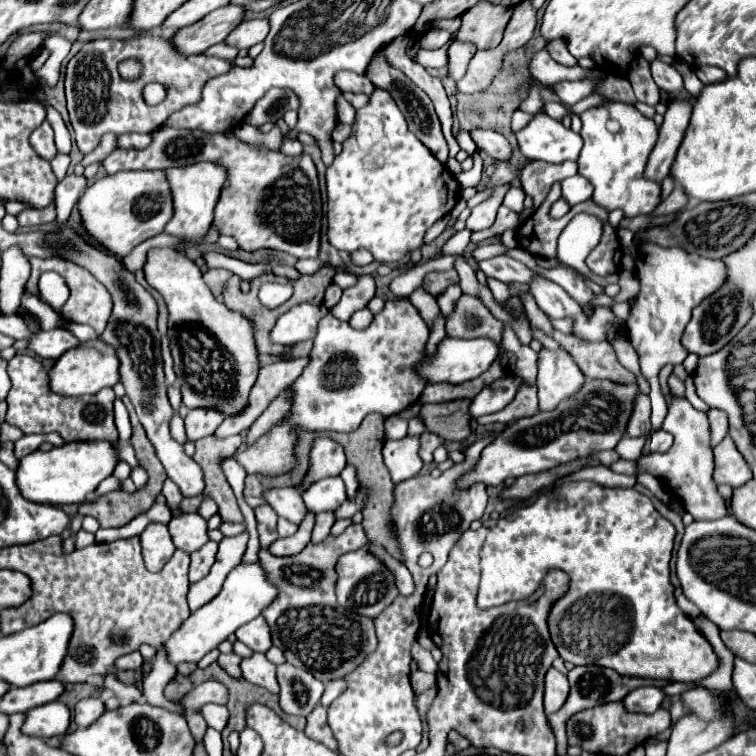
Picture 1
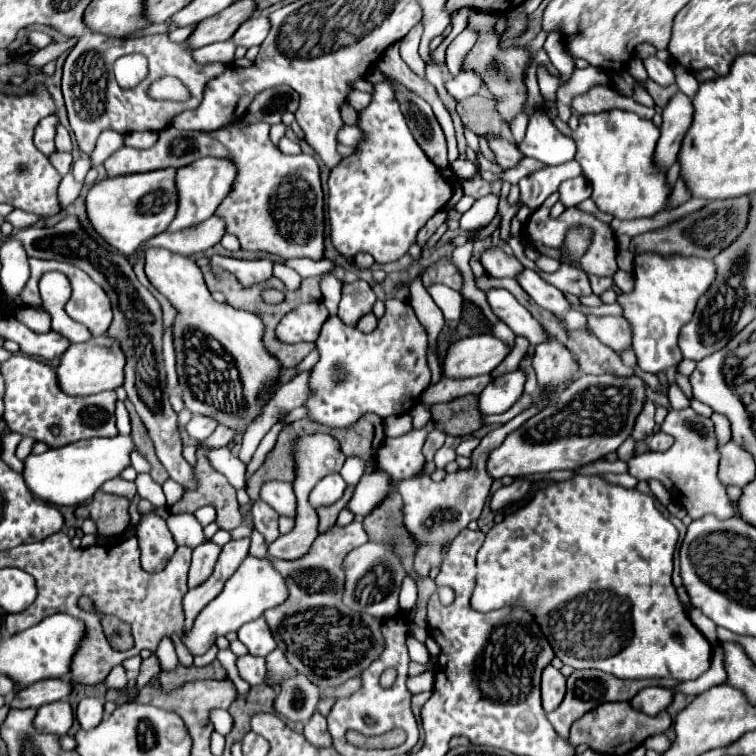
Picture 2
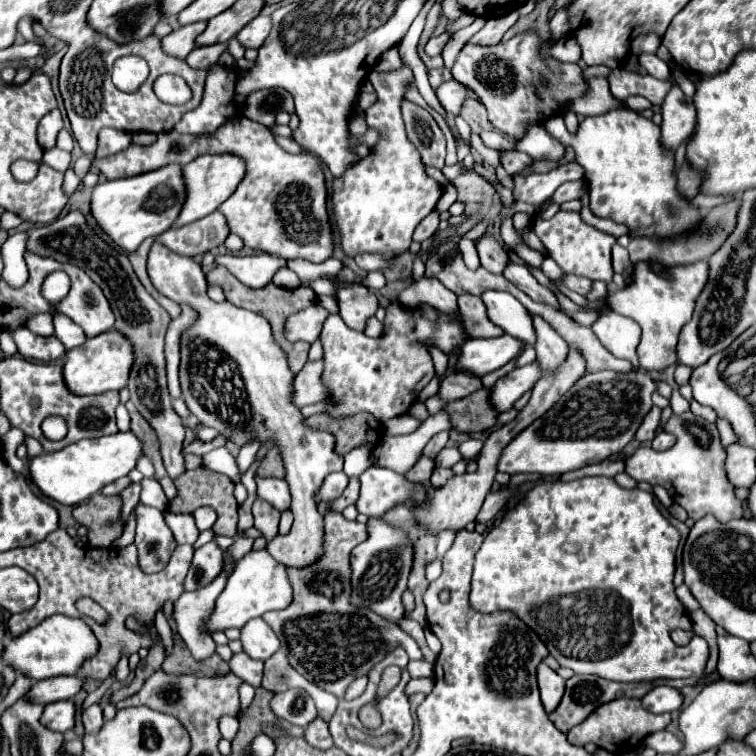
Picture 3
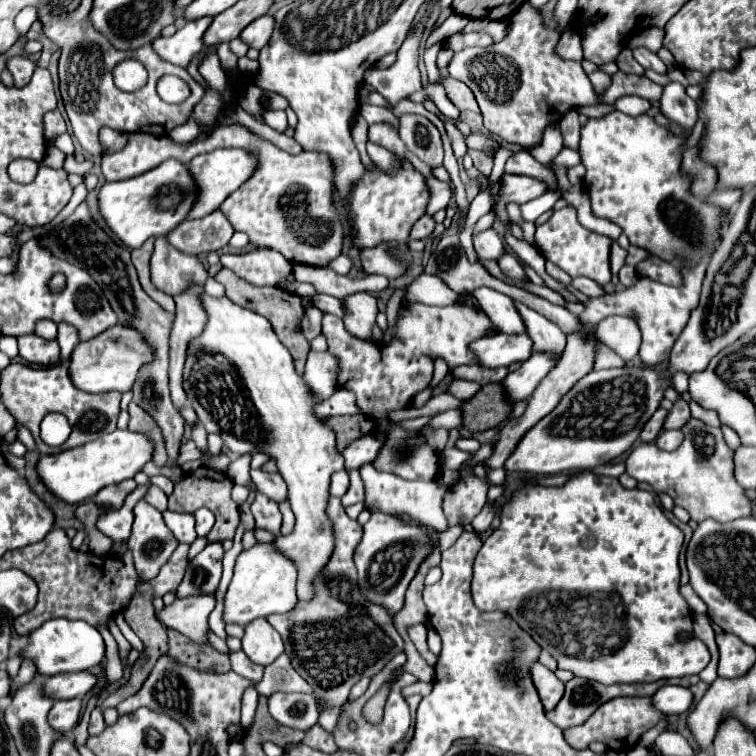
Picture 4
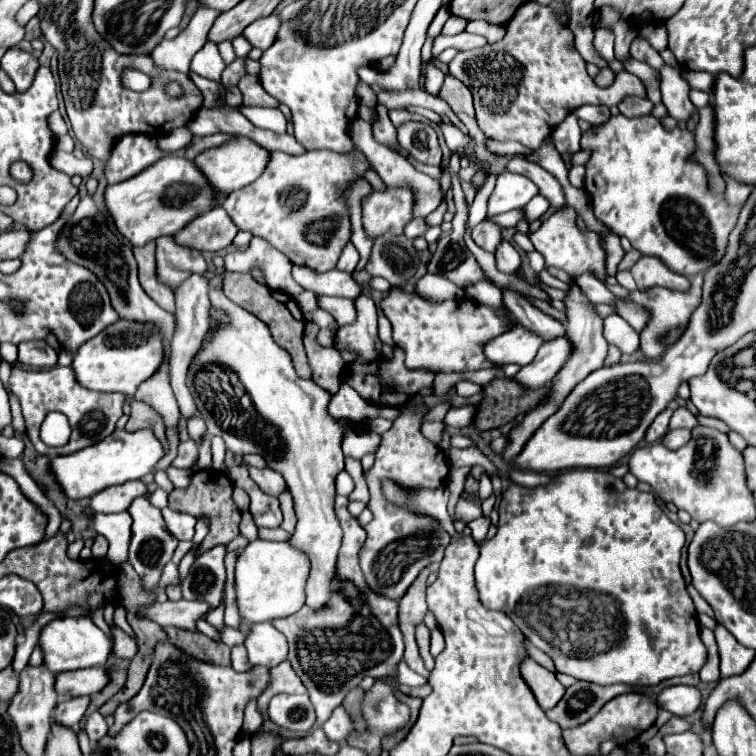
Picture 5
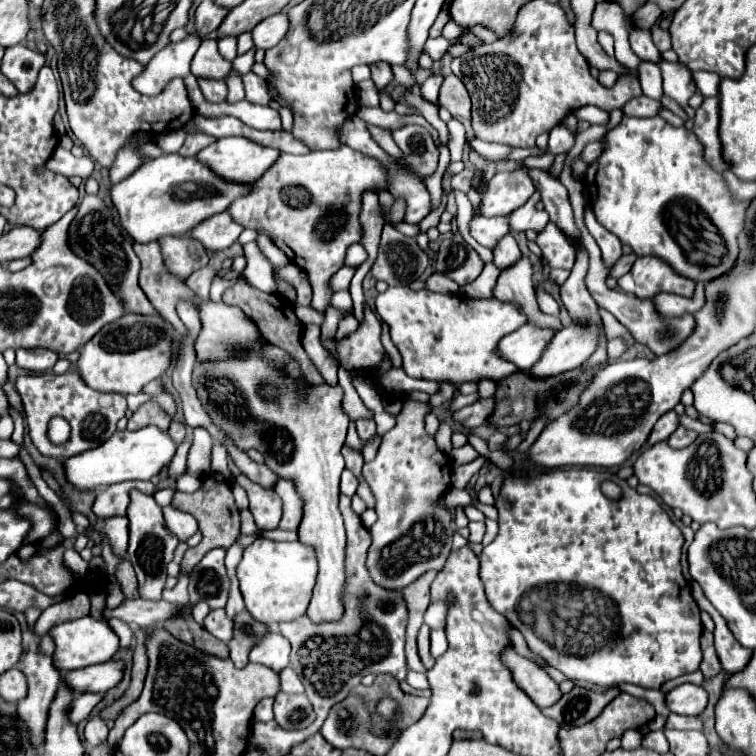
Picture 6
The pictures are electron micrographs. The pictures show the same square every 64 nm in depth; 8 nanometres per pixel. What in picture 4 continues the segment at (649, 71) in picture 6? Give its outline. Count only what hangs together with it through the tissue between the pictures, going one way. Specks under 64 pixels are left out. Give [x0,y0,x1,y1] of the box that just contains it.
[616,47,645,76]

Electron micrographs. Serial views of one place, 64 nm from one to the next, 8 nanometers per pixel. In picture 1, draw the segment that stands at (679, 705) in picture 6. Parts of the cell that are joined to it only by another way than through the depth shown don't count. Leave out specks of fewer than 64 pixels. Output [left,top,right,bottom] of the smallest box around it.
[622,686,664,714]

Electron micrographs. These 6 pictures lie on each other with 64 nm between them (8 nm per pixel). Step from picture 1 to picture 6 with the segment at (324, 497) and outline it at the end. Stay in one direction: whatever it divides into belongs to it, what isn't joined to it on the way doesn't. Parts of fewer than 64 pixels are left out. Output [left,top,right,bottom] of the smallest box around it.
[340,470,358,496]

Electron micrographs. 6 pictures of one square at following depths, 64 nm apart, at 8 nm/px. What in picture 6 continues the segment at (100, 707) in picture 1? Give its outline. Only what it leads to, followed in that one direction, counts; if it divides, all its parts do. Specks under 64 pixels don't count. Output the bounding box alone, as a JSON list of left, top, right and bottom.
[84,716,108,746]

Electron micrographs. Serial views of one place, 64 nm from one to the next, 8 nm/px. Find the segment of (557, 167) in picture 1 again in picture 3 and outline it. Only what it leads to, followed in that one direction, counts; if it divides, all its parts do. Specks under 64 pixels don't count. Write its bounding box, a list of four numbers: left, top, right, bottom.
[514,162,584,206]

